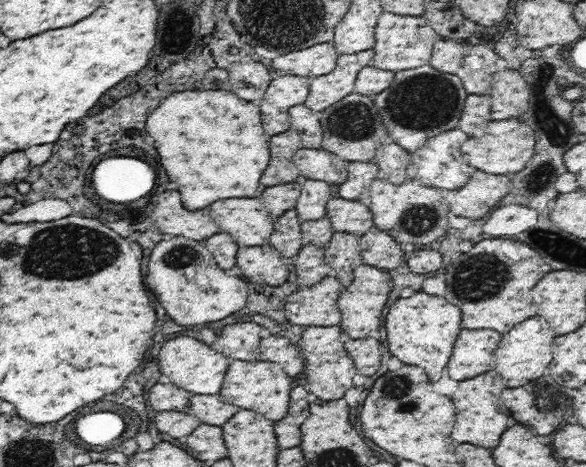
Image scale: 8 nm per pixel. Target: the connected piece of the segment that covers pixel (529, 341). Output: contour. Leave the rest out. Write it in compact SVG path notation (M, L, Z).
M540 316L528 318L526 322L520 322L503 334L498 348L495 350L494 370L500 374L504 380L506 388L518 388L524 386L532 380L546 374L547 367L553 359L553 342L556 333L552 327Z

